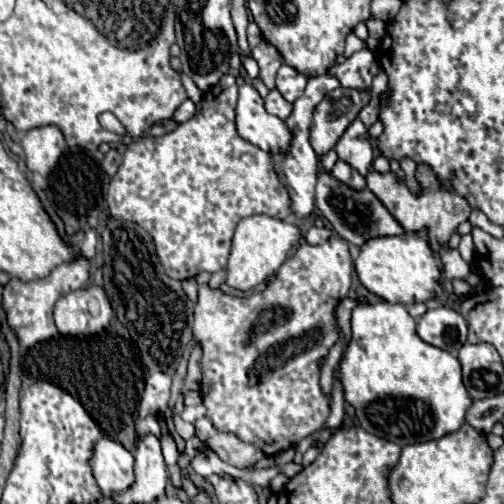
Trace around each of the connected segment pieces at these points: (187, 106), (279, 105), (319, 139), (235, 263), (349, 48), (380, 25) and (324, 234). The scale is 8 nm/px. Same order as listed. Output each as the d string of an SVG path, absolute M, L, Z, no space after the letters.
M186 99L180 107L174 112L173 120L177 123L188 121L196 114L196 105L190 100Z
M270 90L270 94L264 98L264 106L266 106L266 110L270 114L274 114L274 116L278 116L282 120L286 120L290 116L290 112L292 112L292 104L286 102L278 90Z
M336 88L324 96L314 110L310 144L316 154L324 154L334 148L348 124L362 110L362 98L358 90Z
M256 214L256 216L244 218L238 224L236 234L232 238L232 252L228 258L228 278L226 278L228 286L246 292L262 284L268 276L272 276L280 268L280 264L286 260L288 252L300 240L300 236L302 232L296 224L278 220L274 216Z
M354 32L346 38L346 50L344 50L344 54L346 54L346 58L348 56L352 56L354 52L358 52L358 50L362 50L362 48L366 48L366 42L364 40L360 40Z
M368 18L366 26L368 26L368 40L378 40L376 36L384 36L386 32L386 22L376 20L376 18Z
M312 226L312 228L306 232L304 238L306 238L308 244L314 244L314 246L316 246L316 244L324 244L324 242L330 238L330 234L332 234L332 232L330 232L328 228L316 228L316 226Z

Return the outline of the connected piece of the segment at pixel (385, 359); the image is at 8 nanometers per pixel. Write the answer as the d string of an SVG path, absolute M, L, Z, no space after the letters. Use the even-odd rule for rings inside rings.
M358 298L358 302L360 304L350 316L352 336L348 348L334 368L334 376L340 380L344 390L344 400L356 410L356 424L378 438L394 440L398 446L438 440L450 432L456 432L464 424L464 414L472 404L472 398L462 384L458 358L446 350L426 344L416 334L416 322L402 304L390 304L386 300L372 304L366 302L366 298Z

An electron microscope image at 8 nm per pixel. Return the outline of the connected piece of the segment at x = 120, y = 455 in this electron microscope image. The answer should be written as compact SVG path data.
M108 436L98 438L94 444L94 456L90 458L96 484L102 492L122 492L134 480L134 456L122 444Z

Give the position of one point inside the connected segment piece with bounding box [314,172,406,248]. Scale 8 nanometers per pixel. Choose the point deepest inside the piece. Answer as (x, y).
(357, 215)

